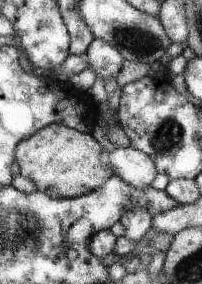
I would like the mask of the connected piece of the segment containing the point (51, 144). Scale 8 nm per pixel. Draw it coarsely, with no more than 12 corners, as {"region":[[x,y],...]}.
{"region":[[62,124],[17,146],[20,174],[69,199],[108,178],[102,146]]}

